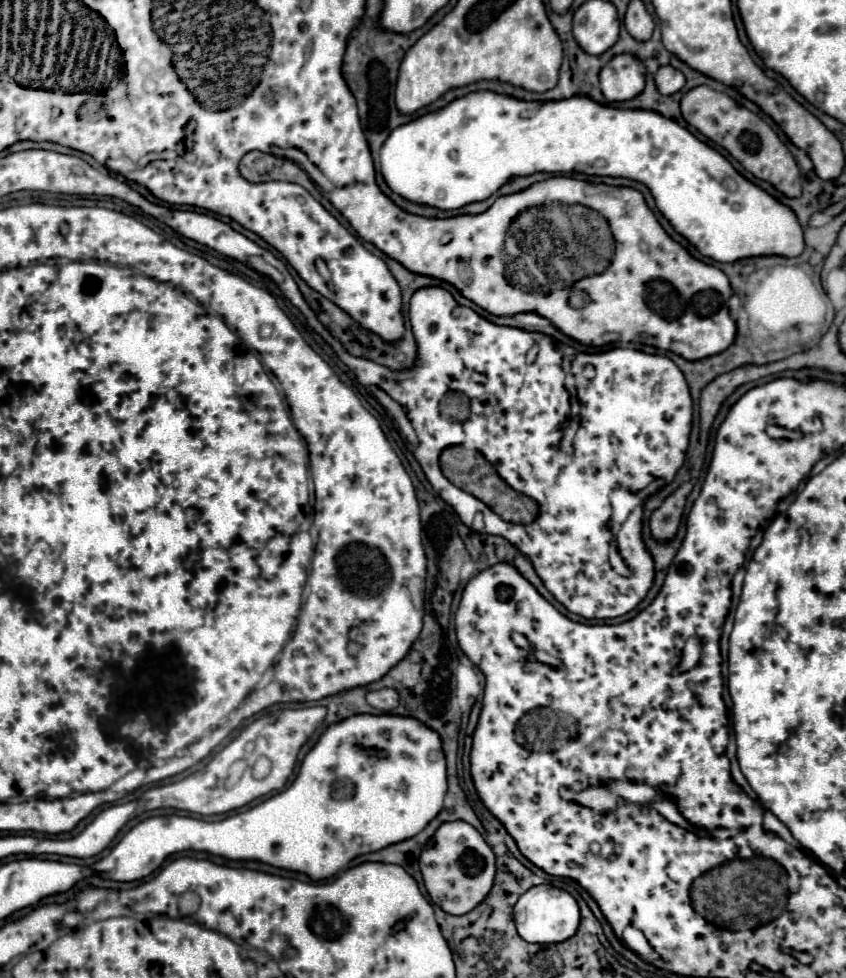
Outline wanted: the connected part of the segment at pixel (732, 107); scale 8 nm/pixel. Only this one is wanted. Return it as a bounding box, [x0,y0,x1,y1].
[680,85,800,197]

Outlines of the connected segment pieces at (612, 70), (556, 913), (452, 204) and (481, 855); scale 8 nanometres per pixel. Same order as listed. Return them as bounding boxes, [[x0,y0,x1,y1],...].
[[600,53,644,101],[514,885,580,943],[380,91,804,263],[420,821,496,915]]

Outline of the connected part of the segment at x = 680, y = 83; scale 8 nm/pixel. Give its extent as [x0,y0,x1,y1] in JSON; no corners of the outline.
[654,65,684,95]

